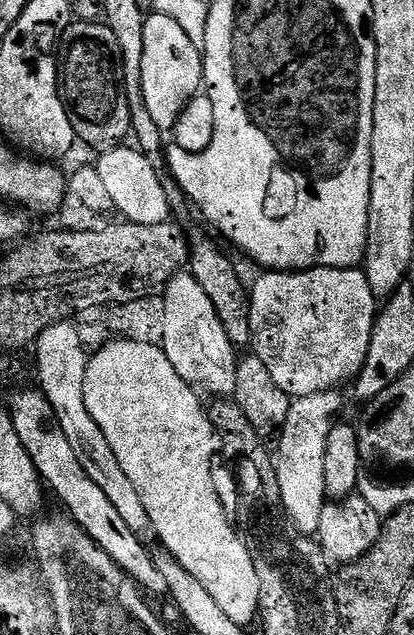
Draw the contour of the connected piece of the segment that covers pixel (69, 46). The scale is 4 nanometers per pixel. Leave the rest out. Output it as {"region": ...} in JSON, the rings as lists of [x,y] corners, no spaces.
{"region":[[[77,22],[65,31],[59,45],[59,95],[82,145],[102,153],[130,139],[131,110],[127,106],[123,54],[108,24]]]}

